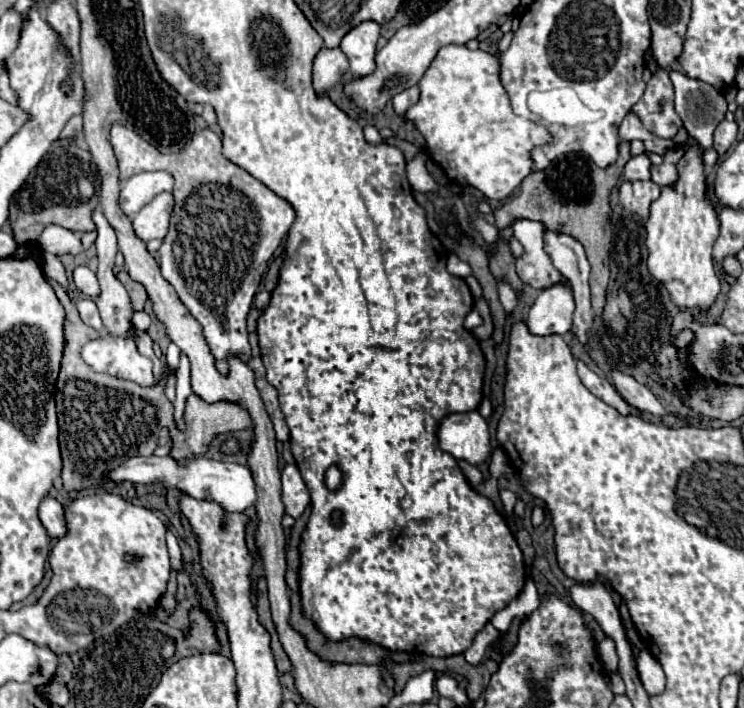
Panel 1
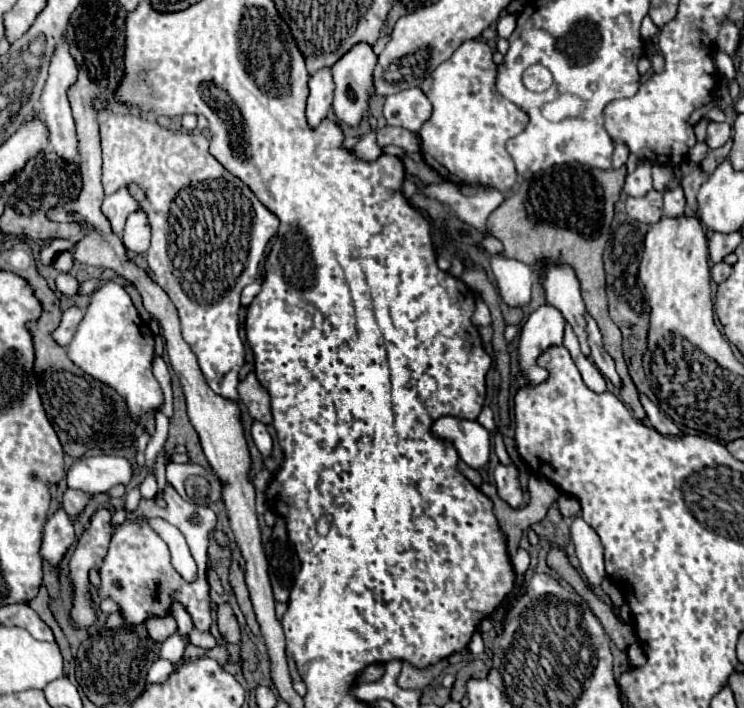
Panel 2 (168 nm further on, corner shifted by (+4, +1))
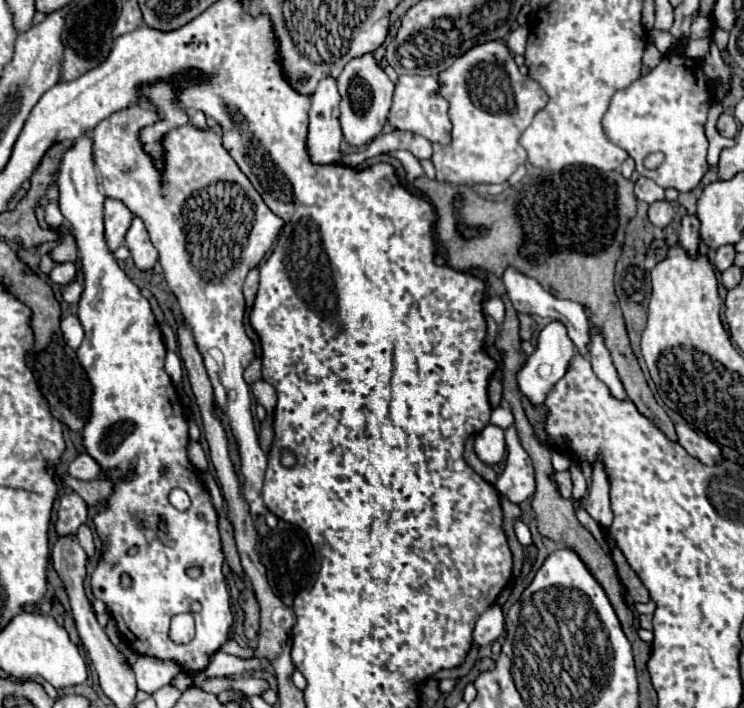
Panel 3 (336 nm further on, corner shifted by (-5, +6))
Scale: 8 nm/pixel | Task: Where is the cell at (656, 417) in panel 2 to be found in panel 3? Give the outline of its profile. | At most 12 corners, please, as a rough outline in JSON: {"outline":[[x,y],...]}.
{"outline":[[686,423],[676,425],[678,443],[704,465],[724,461],[708,437]]}

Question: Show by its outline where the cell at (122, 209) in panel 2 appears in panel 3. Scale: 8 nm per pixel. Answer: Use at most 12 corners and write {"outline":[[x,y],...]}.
{"outline":[[106,199],[104,235],[110,253],[124,241],[132,213]]}

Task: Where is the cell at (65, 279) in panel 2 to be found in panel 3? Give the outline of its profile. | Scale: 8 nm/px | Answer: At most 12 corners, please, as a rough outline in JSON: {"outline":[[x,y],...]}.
{"outline":[[60,263],[48,273],[50,281],[68,285],[76,275],[74,263]]}

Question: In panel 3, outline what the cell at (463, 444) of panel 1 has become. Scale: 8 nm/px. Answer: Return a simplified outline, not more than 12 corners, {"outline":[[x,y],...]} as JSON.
{"outline":[[484,427],[476,437],[476,455],[500,463],[506,455],[504,431]]}

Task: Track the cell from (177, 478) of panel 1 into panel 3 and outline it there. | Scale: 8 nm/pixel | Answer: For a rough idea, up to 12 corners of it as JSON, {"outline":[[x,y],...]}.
{"outline":[[80,453],[70,465],[68,473],[76,479],[100,477],[98,463]]}

